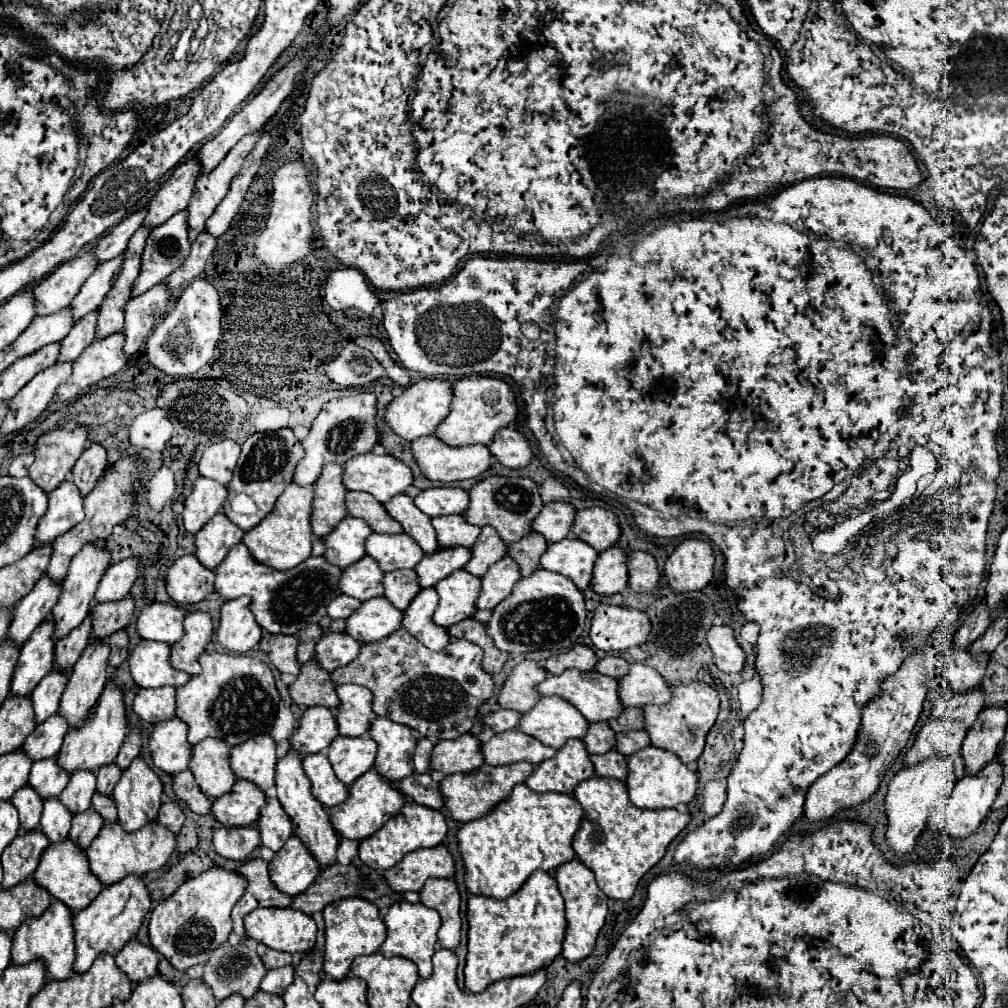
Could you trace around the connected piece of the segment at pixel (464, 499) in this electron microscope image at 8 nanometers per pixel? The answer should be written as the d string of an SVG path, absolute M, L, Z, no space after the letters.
M430 488L422 490L414 504L430 518L444 514L462 514L468 508L468 492L462 488Z

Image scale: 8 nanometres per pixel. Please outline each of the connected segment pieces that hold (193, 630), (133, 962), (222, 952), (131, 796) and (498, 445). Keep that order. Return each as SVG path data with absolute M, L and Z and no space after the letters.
M188 612L184 618L184 636L172 644L170 664L190 676L200 674L198 656L206 650L214 632L212 620L206 612Z
M130 940L122 952L116 956L116 966L134 982L140 984L158 972L158 954L150 948L140 944L138 940Z
M238 944L236 948L232 946L218 946L210 960L204 966L204 974L202 974L202 982L214 992L214 998L218 1002L222 1002L224 998L228 998L230 994L240 994L244 1000L252 998L258 992L260 980L266 976L266 968L260 960L260 956L256 956L256 952L244 944Z
M138 756L128 770L122 772L114 788L112 800L118 808L118 824L126 832L136 832L158 818L162 796L160 778Z
M500 428L488 444L490 454L508 468L522 468L532 460L532 448L514 428Z

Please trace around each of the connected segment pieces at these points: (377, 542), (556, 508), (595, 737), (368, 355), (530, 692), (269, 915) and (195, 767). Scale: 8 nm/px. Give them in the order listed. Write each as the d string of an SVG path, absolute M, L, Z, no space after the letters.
M370 534L364 548L366 554L378 562L382 572L414 568L424 558L416 542L404 534Z
M548 502L532 520L532 530L542 534L548 542L558 542L570 534L574 506L568 502Z
M592 722L588 732L580 738L590 754L606 754L614 748L614 732L608 728L608 722Z
M350 342L336 360L326 364L326 376L340 388L366 388L384 376L372 352Z
M524 660L516 664L502 684L502 690L498 694L498 704L508 710L516 710L520 714L528 712L538 700L540 694L536 692L534 684L544 680L548 674L540 668L534 660Z
M258 908L244 918L246 936L272 950L308 952L316 944L316 922L292 908Z
M204 738L200 744L192 746L190 770L206 796L222 796L236 782L228 768L228 752L228 744L212 738Z

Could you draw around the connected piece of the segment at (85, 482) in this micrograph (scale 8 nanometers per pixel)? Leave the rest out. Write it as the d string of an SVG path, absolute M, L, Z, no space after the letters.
M92 444L82 452L72 468L72 482L78 486L80 494L86 496L96 486L96 480L106 468L106 450L100 444Z

